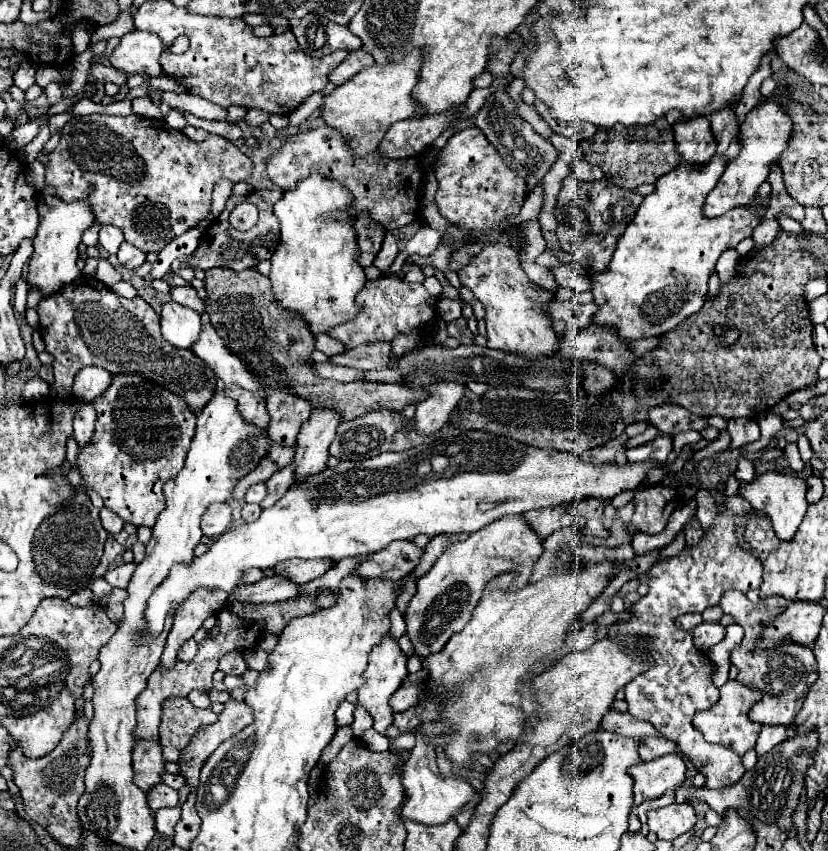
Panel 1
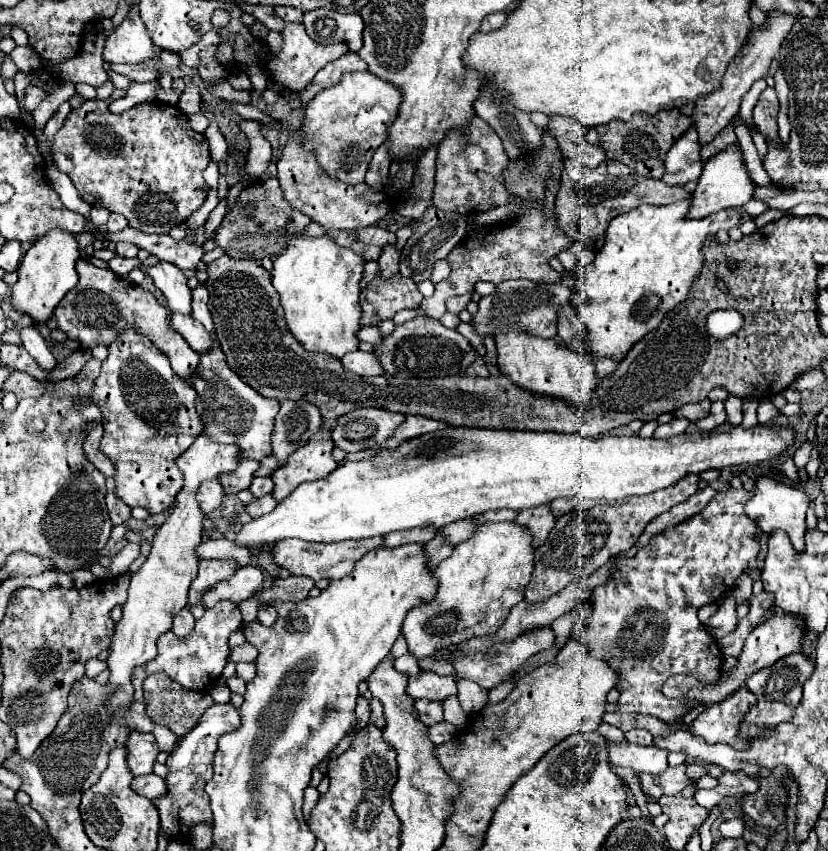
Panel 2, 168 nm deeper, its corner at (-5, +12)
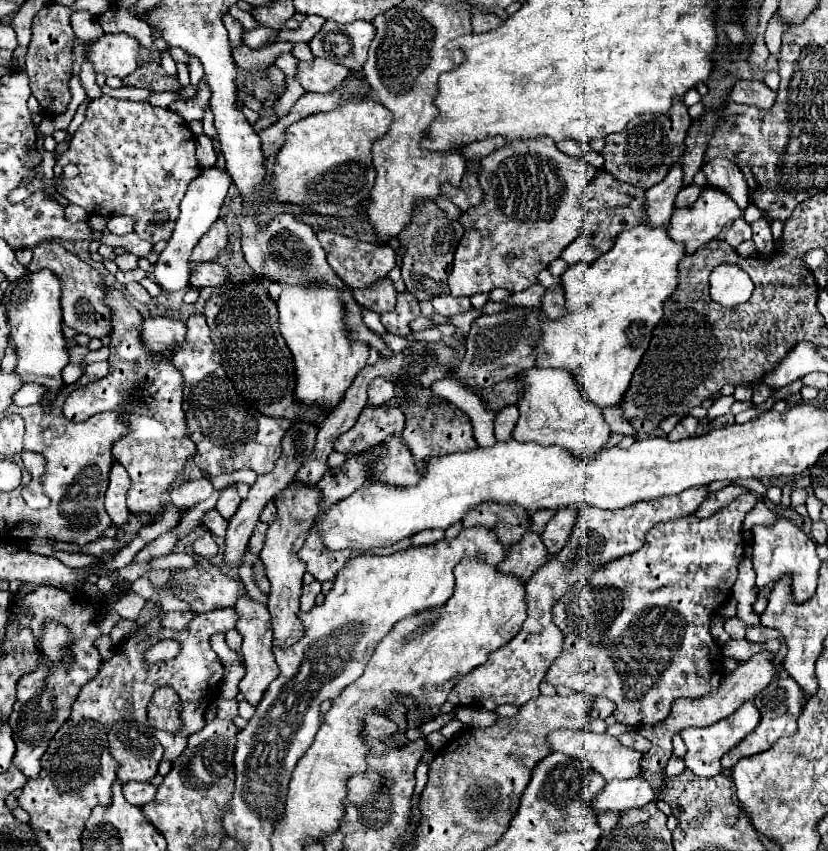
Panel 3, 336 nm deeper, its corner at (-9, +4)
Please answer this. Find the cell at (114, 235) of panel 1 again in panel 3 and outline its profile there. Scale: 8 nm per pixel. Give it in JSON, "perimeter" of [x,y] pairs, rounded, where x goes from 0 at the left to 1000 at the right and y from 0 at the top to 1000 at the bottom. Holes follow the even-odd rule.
{"perimeter":[[[143,254],[143,256],[130,256],[130,270],[135,275],[157,275],[162,273],[162,259],[155,254]]]}

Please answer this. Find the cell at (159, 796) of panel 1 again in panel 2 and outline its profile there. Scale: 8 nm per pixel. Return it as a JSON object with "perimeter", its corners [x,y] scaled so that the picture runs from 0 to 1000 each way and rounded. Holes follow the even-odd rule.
{"perimeter":[[[176,910],[176,912],[167,912],[159,917],[157,921],[162,926],[164,933],[171,933],[176,938],[193,938],[200,933],[200,919],[198,914],[191,914],[188,910]]]}

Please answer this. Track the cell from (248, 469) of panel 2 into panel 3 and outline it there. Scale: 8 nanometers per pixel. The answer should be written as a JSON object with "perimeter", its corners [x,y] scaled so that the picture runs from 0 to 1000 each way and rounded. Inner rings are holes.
{"perimeter":[[[278,569],[278,571],[273,571],[271,576],[266,576],[266,585],[263,585],[261,599],[263,599],[273,611],[285,602],[287,592],[290,592],[290,588],[287,588],[285,569]]]}

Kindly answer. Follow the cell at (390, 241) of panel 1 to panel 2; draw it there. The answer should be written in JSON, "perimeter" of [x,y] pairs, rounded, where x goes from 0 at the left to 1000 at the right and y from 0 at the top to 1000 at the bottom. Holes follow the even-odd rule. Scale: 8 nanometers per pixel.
{"perimeter":[[[466,289],[461,301],[457,303],[457,315],[459,315],[459,322],[471,327],[471,324],[478,324],[481,322],[481,294],[476,289]]]}

